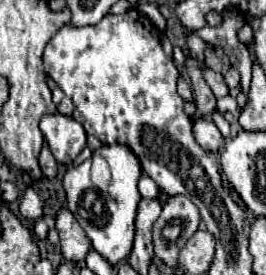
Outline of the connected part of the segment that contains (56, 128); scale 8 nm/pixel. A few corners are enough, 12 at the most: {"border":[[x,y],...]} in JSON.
{"border":[[46,114],[40,130],[60,164],[86,148],[70,116]]}

